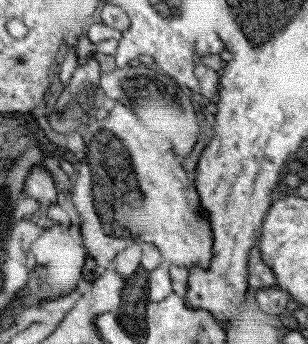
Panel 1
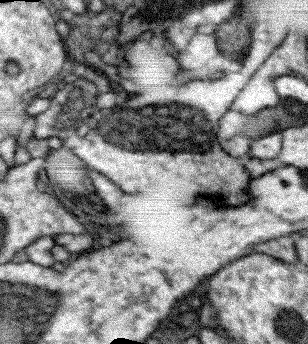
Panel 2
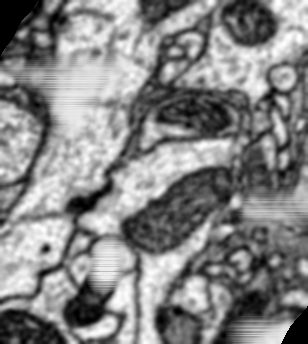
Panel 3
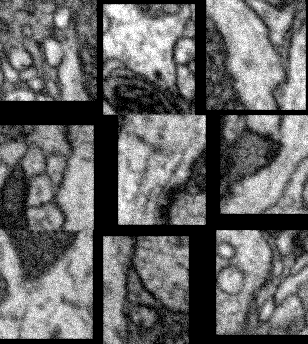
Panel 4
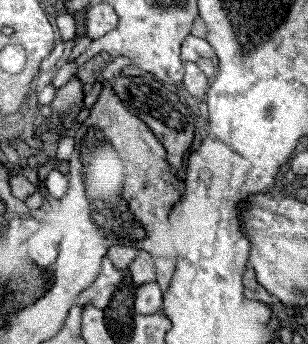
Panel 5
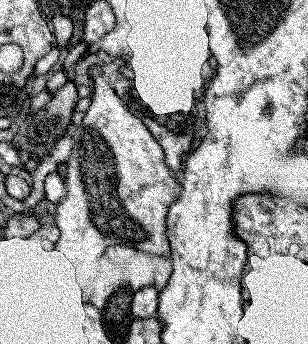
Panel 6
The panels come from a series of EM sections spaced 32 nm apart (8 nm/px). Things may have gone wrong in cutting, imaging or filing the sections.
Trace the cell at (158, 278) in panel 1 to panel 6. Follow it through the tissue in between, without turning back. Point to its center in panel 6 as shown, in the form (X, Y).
(144, 305)

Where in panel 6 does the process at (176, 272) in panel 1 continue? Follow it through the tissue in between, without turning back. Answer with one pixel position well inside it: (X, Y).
(163, 267)

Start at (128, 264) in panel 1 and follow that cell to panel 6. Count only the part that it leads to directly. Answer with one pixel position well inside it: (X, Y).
(121, 255)

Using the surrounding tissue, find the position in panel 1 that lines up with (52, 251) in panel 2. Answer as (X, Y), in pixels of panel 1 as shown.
(207, 55)

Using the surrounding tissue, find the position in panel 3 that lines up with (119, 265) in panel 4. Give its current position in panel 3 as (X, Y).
(34, 191)

